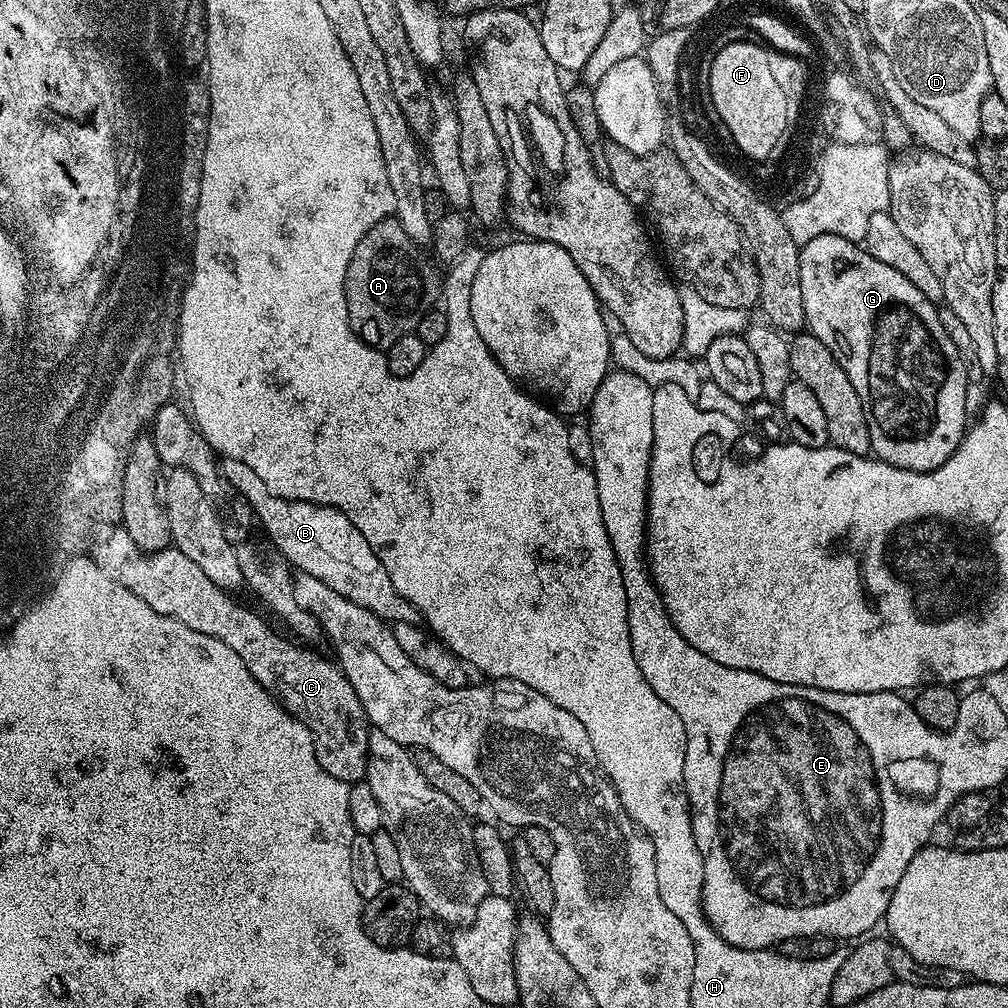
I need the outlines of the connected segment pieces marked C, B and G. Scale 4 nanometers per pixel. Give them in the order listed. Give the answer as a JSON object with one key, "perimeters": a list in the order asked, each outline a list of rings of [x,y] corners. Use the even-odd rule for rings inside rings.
{"perimeters":[[[[108,526],[91,541],[90,555],[95,567],[142,598],[150,610],[174,618],[182,626],[198,630],[198,634],[226,642],[246,662],[246,670],[250,670],[252,677],[280,701],[284,711],[297,716],[312,731],[318,766],[322,766],[326,776],[338,778],[349,786],[365,779],[370,725],[362,702],[339,663],[311,652],[308,649],[311,647],[283,640],[252,609],[231,600],[225,589],[210,582],[202,569],[175,546],[161,552],[144,552],[124,527]]],[[[224,458],[219,461],[219,466],[231,491],[248,500],[257,522],[272,539],[271,547],[283,555],[297,573],[318,578],[318,582],[330,586],[330,590],[338,590],[342,598],[350,598],[350,602],[370,610],[379,620],[402,624],[421,623],[420,612],[413,604],[406,602],[398,590],[394,590],[394,582],[390,582],[386,566],[382,566],[370,542],[366,542],[347,514],[336,508],[328,508],[325,504],[275,496],[266,490],[266,482],[262,482],[262,478],[258,478],[258,474],[254,474],[246,462]]],[[[822,234],[818,238],[810,238],[810,242],[805,243],[804,248],[800,250],[800,281],[802,282],[802,306],[806,310],[807,331],[813,332],[815,336],[822,338],[822,342],[826,342],[826,346],[830,346],[842,370],[846,370],[850,382],[854,382],[854,390],[858,390],[858,398],[862,398],[862,410],[866,410],[866,426],[870,426],[872,452],[885,464],[893,464],[895,468],[929,472],[942,466],[942,462],[946,462],[946,458],[954,454],[954,450],[960,444],[960,439],[964,437],[966,425],[969,423],[968,391],[970,391],[970,385],[966,378],[966,370],[962,366],[962,358],[954,342],[950,342],[950,334],[946,334],[938,318],[937,305],[931,304],[926,294],[922,294],[918,286],[911,284],[910,278],[902,278],[898,270],[886,266],[886,262],[878,262],[878,258],[871,256],[857,241],[847,240],[834,234]]]]}

